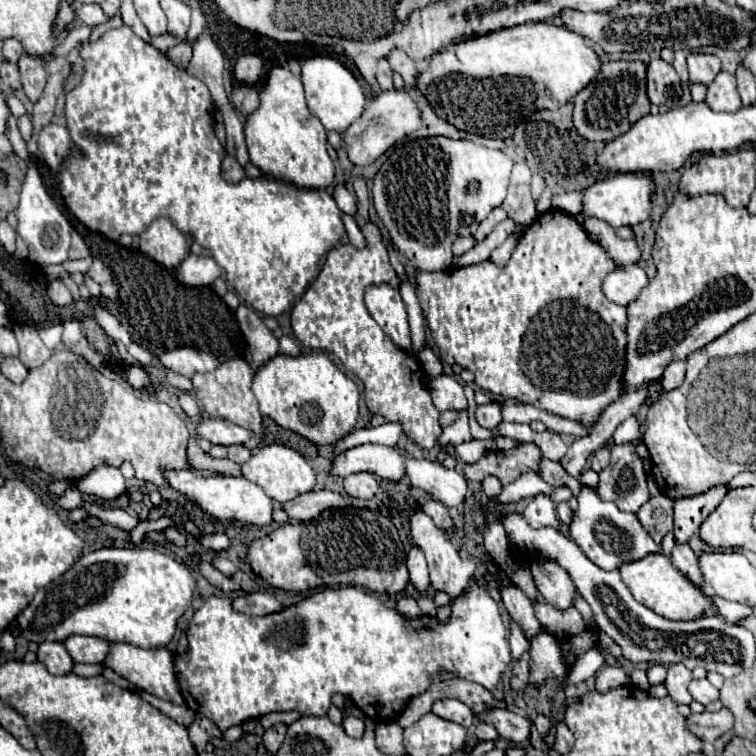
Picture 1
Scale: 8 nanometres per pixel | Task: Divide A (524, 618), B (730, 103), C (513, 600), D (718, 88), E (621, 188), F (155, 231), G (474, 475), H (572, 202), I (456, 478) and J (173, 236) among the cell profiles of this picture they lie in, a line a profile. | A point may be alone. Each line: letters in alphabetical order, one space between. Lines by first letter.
A C
B D
E
F J
G
H
I

